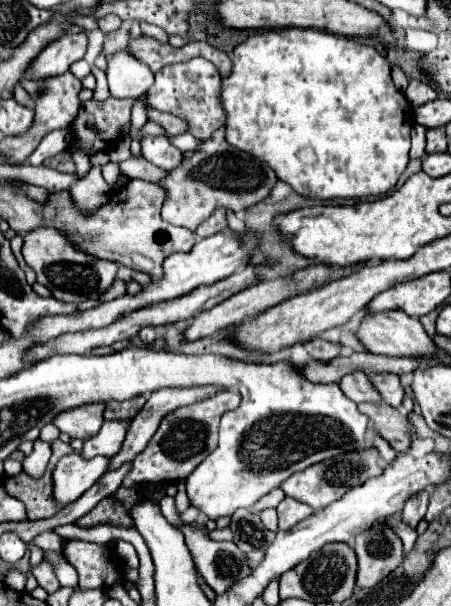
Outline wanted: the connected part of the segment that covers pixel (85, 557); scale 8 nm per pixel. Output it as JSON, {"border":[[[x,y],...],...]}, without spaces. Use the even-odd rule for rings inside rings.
{"border":[[[68,540],[64,546],[64,558],[76,568],[78,588],[110,588],[122,582],[124,566],[120,560],[104,554],[106,546],[88,544],[80,540]]]}

